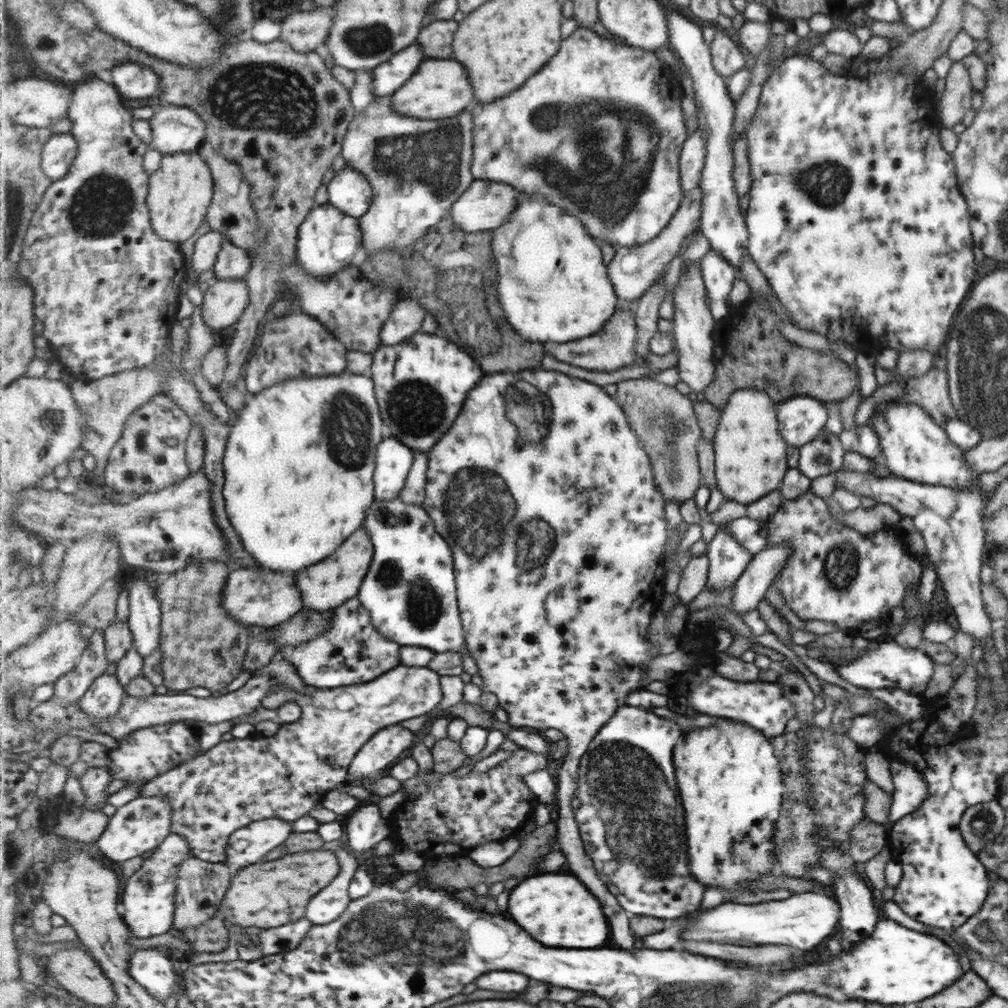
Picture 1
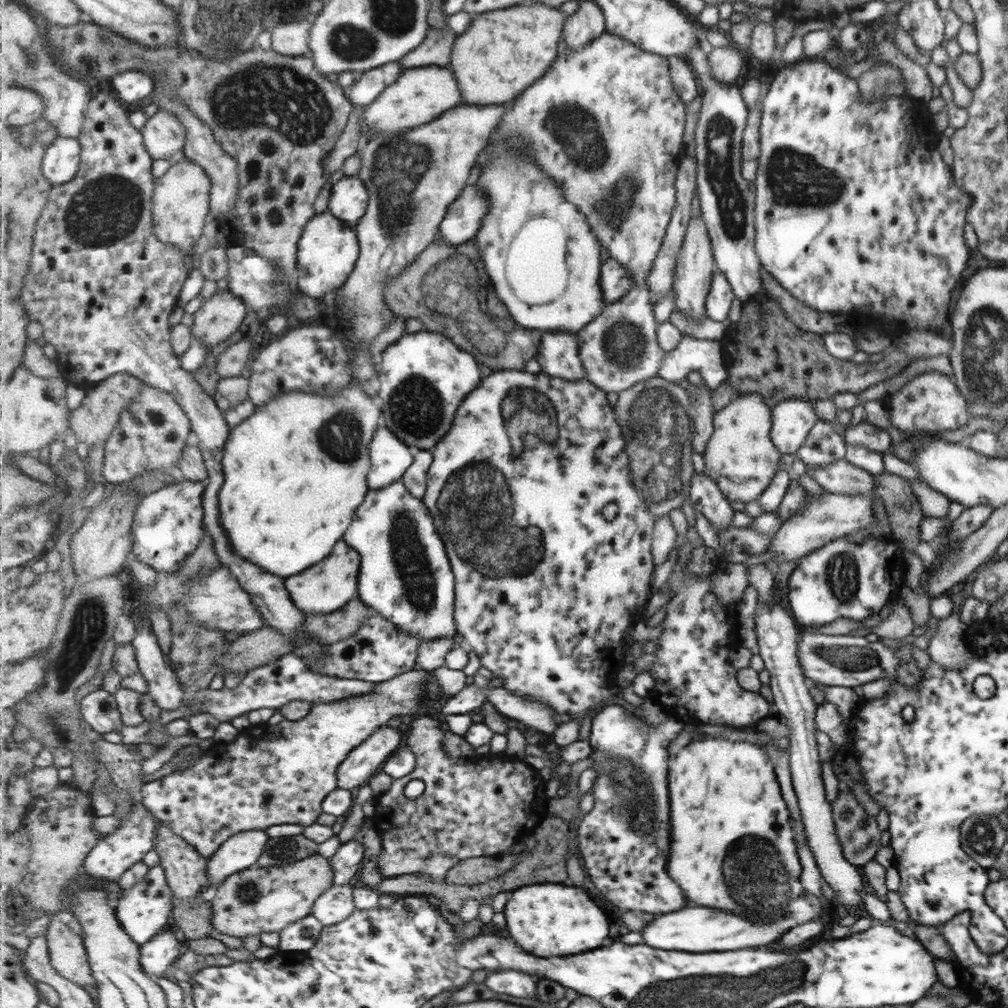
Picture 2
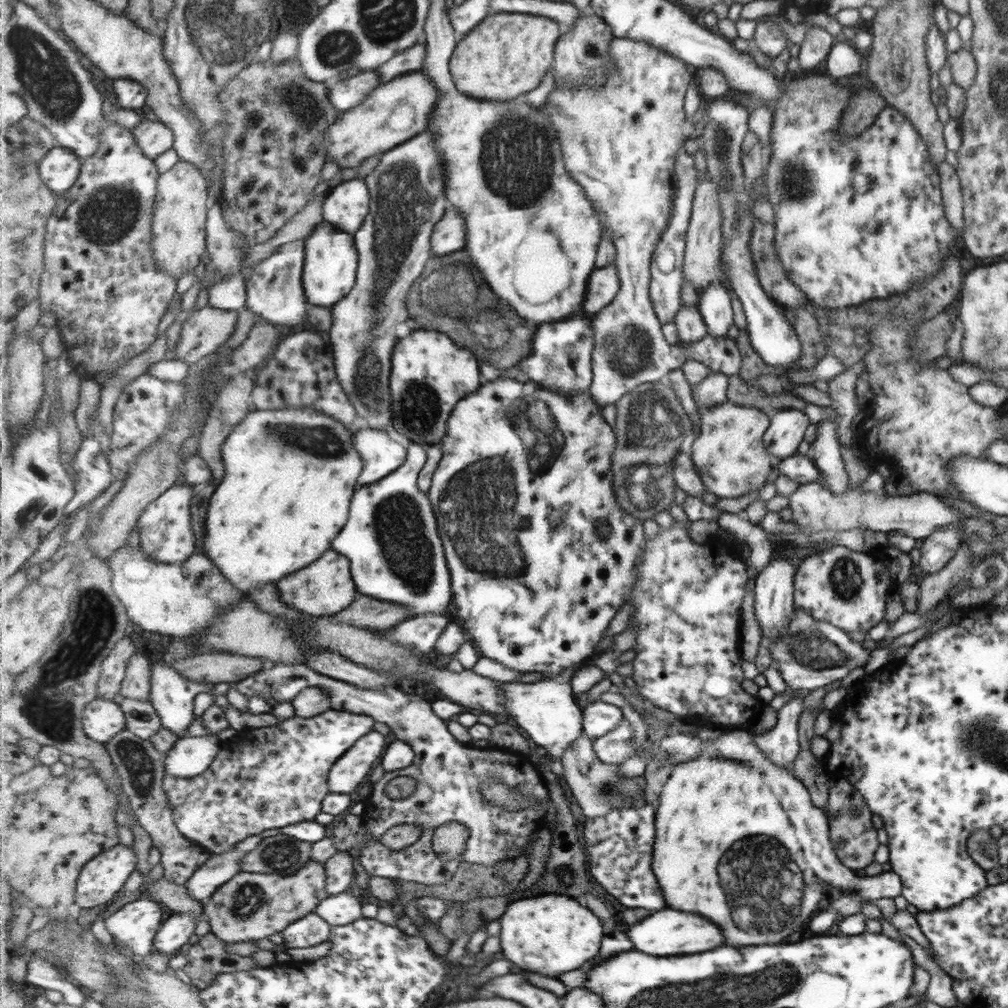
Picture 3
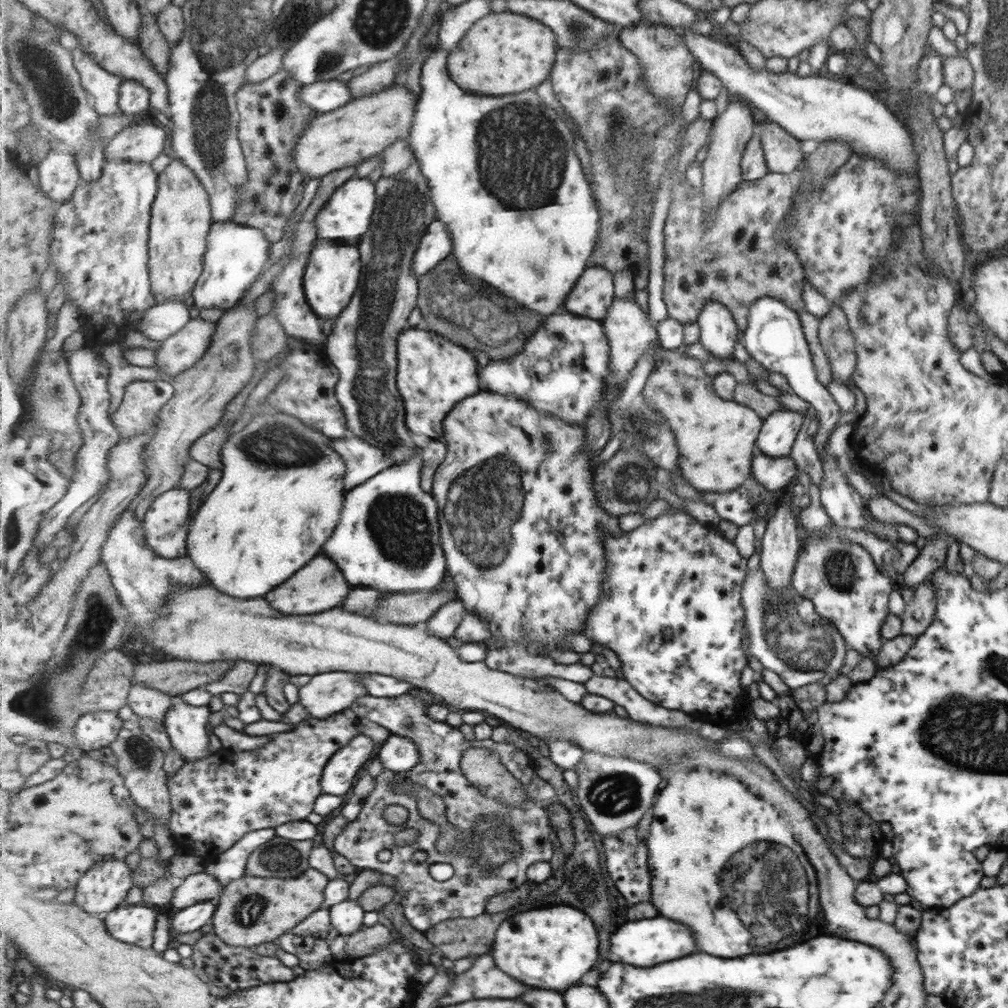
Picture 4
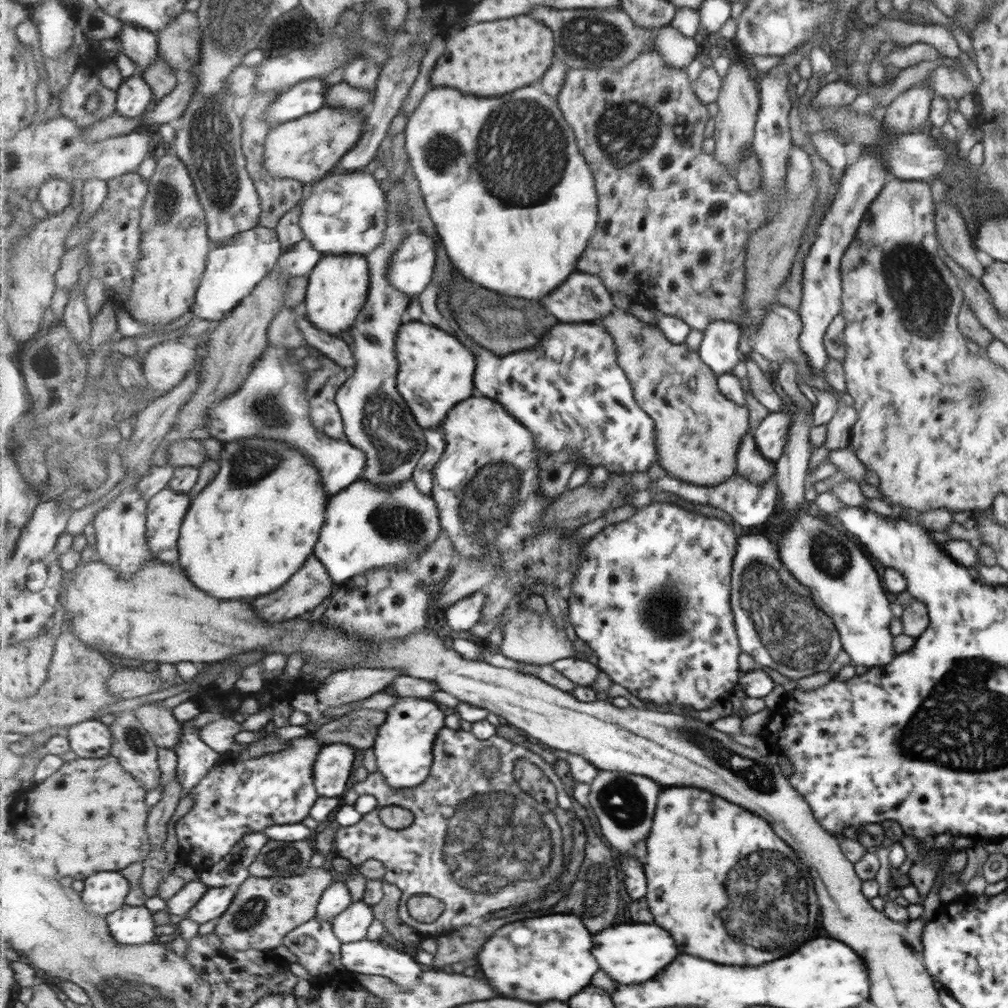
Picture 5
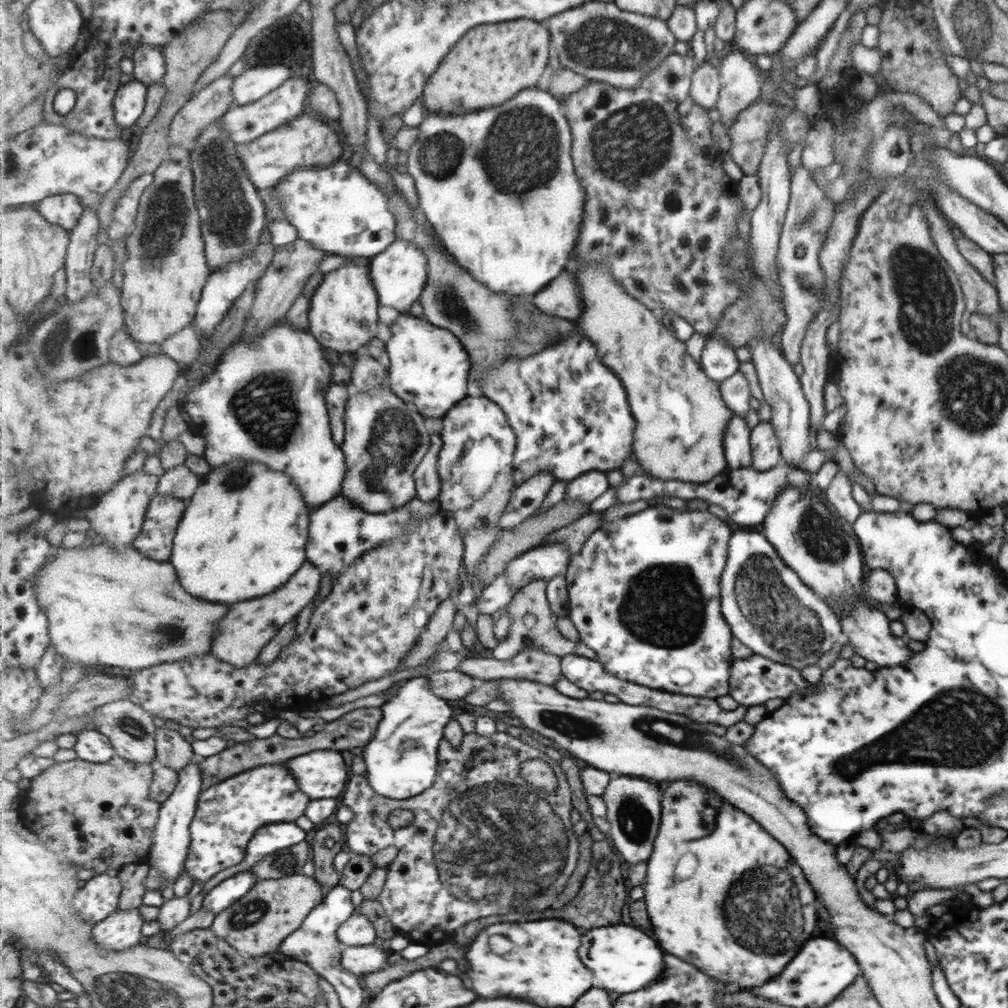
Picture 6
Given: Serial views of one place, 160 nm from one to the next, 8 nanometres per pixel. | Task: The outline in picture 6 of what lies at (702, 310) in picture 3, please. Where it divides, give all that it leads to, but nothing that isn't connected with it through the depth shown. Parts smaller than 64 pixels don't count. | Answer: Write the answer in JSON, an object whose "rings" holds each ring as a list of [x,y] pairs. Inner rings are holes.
{"rings":[[[709,339],[700,352],[700,365],[711,380],[717,384],[738,370],[739,361],[734,348],[723,339]]]}

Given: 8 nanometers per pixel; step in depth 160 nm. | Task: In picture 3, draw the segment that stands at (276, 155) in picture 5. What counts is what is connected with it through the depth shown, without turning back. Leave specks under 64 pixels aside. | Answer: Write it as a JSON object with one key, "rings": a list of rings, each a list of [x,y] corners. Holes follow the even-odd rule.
{"rings":[[[423,71],[406,73],[379,85],[359,106],[342,112],[329,127],[322,145],[328,160],[338,162],[340,168],[349,172],[364,160],[407,143],[430,126],[441,95],[437,85]]]}

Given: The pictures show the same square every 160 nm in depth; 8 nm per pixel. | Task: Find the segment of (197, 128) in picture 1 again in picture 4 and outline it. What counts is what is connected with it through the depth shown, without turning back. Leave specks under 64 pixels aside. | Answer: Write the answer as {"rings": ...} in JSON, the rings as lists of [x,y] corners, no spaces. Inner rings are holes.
{"rings":[[[156,121],[131,122],[106,145],[106,160],[151,163],[163,154],[167,132]]]}

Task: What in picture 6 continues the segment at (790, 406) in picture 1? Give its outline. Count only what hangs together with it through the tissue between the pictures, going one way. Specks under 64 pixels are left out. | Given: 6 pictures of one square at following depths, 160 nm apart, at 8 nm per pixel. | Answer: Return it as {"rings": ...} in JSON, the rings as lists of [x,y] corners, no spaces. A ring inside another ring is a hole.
{"rings":[[[758,423],[750,430],[751,468],[755,472],[767,472],[782,463],[779,438],[775,436],[772,425]]]}

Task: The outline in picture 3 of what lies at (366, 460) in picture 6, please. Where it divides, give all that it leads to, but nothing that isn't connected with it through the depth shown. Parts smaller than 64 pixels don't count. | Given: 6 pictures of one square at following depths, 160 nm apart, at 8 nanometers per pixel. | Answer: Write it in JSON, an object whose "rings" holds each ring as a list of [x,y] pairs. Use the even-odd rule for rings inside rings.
{"rings":[[[427,127],[407,143],[401,143],[399,147],[393,147],[391,151],[381,154],[381,159],[381,164],[365,177],[372,195],[372,208],[364,226],[355,234],[360,253],[356,286],[332,307],[333,322],[329,330],[329,342],[334,350],[338,379],[344,387],[344,392],[347,392],[347,398],[353,402],[364,427],[389,430],[391,434],[397,432],[393,424],[395,412],[391,412],[393,351],[402,339],[401,323],[411,318],[408,311],[409,294],[413,284],[423,276],[433,257],[432,234],[436,224],[444,217],[449,200],[444,193],[448,174],[436,145],[436,134],[431,127]]]}

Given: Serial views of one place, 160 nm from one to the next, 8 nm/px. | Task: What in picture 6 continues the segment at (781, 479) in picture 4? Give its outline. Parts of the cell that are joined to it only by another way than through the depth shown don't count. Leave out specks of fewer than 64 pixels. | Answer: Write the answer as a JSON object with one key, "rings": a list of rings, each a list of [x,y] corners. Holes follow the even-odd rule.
{"rings":[[[731,416],[724,433],[724,458],[730,469],[751,467],[750,429],[739,416]]]}

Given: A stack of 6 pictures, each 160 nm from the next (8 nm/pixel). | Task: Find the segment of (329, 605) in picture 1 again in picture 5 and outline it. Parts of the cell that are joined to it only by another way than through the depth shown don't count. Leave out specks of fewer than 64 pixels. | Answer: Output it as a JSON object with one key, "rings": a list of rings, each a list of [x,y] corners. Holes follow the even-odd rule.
{"rings":[[[313,556],[313,560],[309,560],[309,564],[305,564],[305,568],[301,568],[301,572],[297,572],[297,576],[293,576],[293,580],[289,580],[289,584],[285,584],[285,588],[263,596],[259,600],[255,600],[255,608],[257,614],[265,620],[277,623],[296,617],[306,617],[315,608],[319,608],[327,596],[333,596],[338,589],[334,583],[333,577],[327,572],[325,564]]]}

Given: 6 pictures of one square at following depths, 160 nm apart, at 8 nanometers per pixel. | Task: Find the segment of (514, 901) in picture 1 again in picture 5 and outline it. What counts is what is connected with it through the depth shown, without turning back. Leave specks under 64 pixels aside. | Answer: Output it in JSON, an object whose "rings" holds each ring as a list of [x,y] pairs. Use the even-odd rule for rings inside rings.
{"rings":[[[553,914],[543,918],[531,918],[523,922],[513,922],[497,930],[497,934],[485,944],[479,954],[479,964],[483,966],[491,984],[501,992],[501,996],[511,996],[513,992],[529,1002],[563,1000],[587,988],[593,976],[599,972],[599,961],[593,952],[593,934],[585,928],[579,916]],[[517,930],[533,932],[529,944],[519,946],[513,938]]]}

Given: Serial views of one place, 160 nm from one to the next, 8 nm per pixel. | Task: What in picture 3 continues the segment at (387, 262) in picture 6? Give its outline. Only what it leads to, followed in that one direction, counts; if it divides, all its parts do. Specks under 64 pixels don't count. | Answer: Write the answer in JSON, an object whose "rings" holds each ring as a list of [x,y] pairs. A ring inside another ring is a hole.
{"rings":[[[449,204],[432,234],[433,257],[445,256],[465,248],[468,239],[464,214]]]}

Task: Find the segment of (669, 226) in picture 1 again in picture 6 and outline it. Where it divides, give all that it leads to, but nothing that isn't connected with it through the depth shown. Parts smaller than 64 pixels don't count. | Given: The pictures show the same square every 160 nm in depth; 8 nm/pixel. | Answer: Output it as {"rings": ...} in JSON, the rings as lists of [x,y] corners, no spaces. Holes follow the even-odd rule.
{"rings":[[[566,270],[531,300],[545,314],[578,322],[584,310],[582,298],[582,288],[576,274]]]}

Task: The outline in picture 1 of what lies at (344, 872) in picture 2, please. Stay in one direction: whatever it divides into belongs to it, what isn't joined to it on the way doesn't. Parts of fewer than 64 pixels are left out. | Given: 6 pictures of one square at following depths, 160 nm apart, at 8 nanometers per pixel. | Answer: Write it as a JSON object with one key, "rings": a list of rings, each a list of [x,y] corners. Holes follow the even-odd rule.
{"rings":[[[373,796],[365,804],[362,802],[347,820],[347,846],[354,857],[369,858],[375,844],[388,838],[392,832],[389,826],[390,819],[381,816],[381,808],[377,801],[378,798]]]}

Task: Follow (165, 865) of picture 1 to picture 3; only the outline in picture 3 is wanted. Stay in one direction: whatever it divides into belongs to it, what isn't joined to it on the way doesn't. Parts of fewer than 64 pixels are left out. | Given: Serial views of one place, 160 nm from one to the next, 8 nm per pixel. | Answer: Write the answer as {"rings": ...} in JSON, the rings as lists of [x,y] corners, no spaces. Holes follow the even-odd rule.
{"rings":[[[143,895],[124,905],[104,921],[109,934],[137,956],[151,954],[165,920],[159,903],[151,895]]]}

